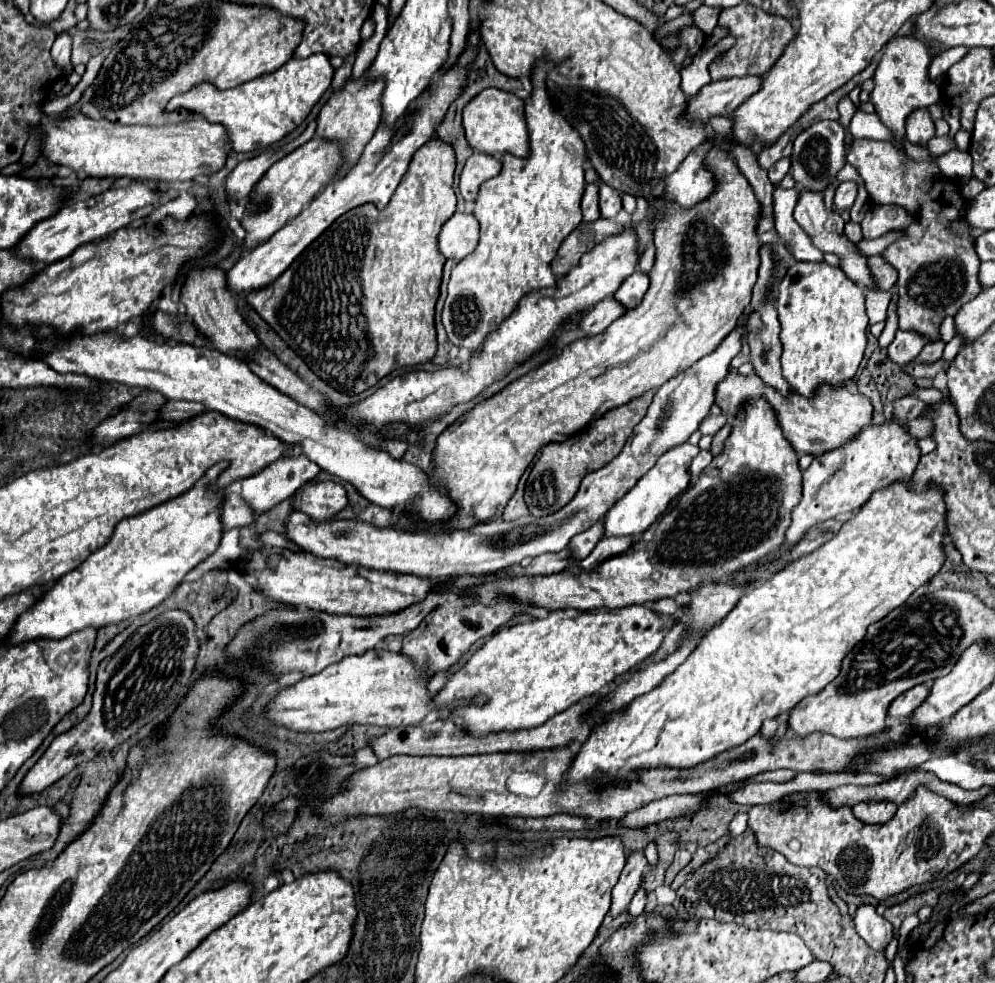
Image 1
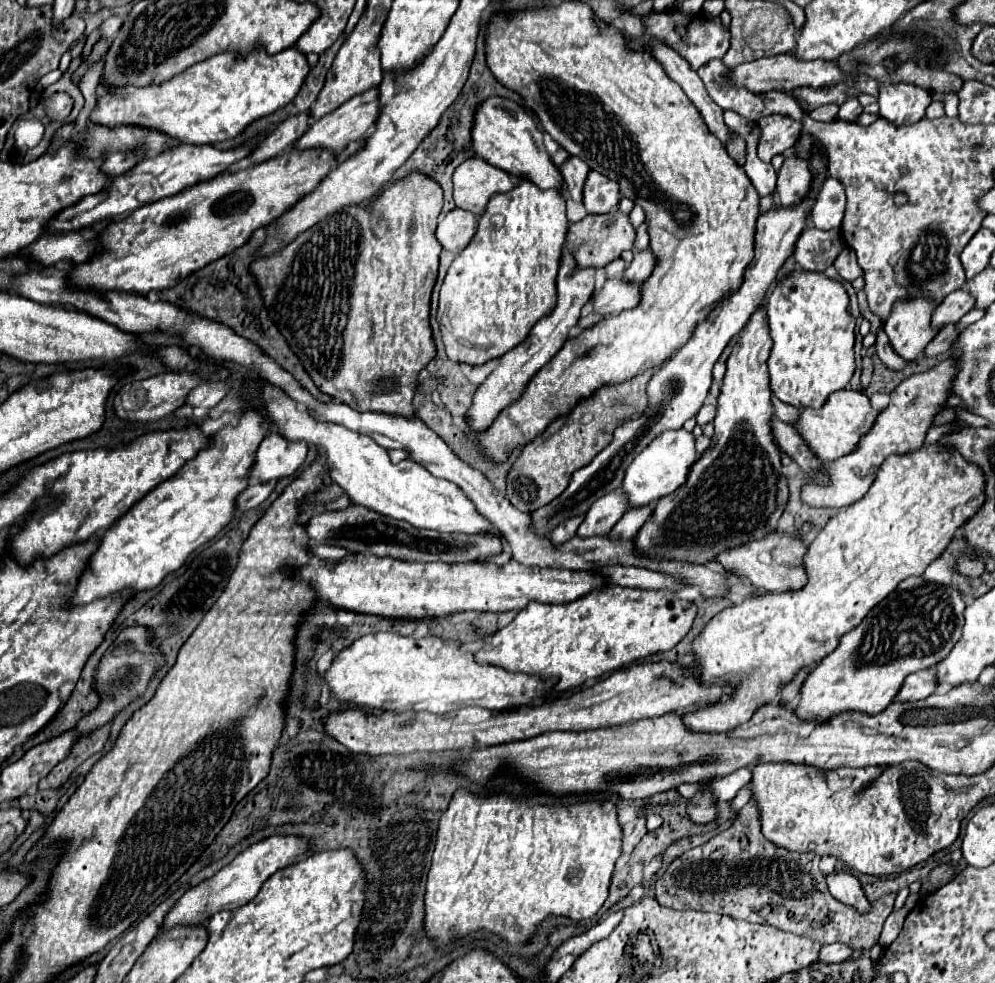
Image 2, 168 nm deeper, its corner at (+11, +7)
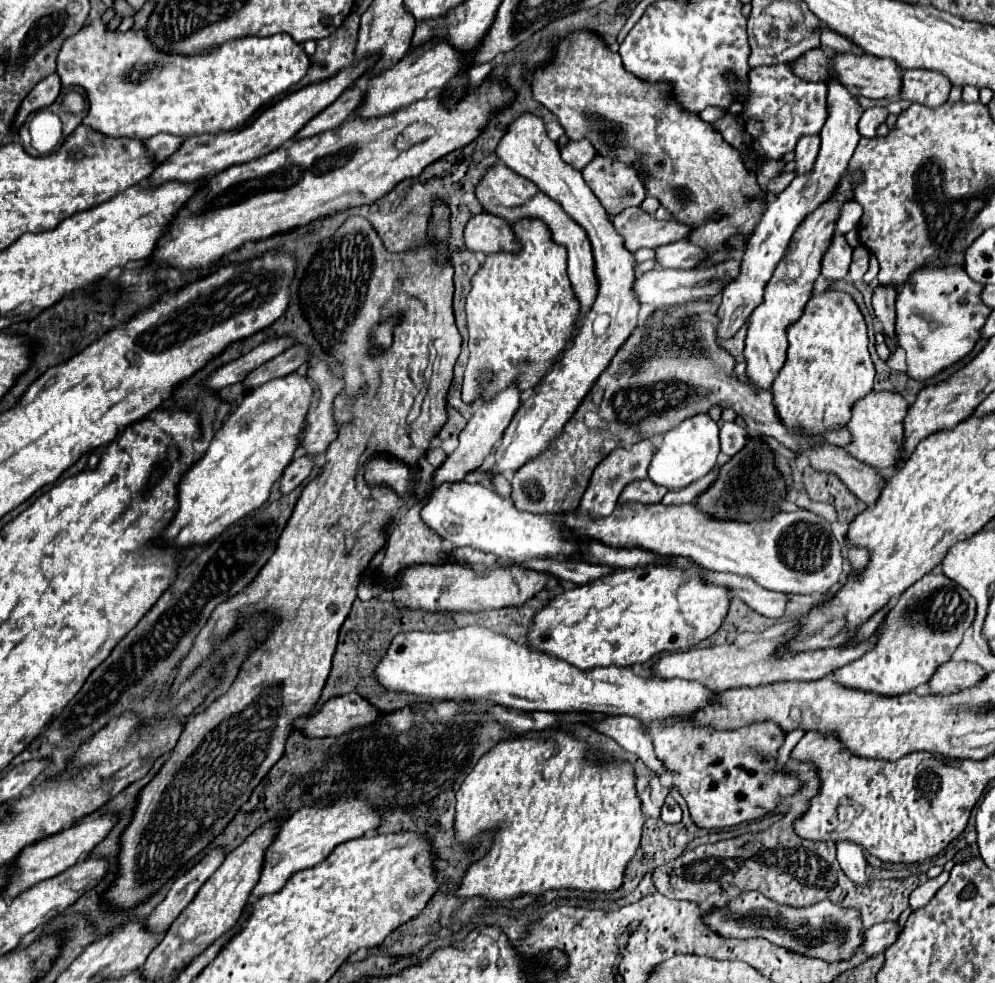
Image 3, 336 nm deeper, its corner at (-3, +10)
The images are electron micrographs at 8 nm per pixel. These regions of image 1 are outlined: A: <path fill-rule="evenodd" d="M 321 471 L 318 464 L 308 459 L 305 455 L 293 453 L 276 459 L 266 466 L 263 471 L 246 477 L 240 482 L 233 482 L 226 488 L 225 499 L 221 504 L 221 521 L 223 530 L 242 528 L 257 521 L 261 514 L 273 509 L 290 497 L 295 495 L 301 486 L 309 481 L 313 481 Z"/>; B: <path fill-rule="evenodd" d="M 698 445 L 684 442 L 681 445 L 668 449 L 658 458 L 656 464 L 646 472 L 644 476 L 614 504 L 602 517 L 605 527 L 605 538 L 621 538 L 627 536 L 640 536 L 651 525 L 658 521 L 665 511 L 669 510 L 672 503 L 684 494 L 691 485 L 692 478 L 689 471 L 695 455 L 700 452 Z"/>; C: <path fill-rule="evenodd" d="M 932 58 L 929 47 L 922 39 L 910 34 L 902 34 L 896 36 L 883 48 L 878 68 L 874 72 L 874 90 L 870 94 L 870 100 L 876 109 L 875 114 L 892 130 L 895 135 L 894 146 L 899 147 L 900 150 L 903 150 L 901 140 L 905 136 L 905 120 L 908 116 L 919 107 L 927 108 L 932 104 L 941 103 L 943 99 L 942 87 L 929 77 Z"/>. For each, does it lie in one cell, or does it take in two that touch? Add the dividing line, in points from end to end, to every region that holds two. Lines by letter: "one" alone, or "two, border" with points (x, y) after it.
A: two, border (240, 482), (240, 496), (257, 517)
B: one
C: one

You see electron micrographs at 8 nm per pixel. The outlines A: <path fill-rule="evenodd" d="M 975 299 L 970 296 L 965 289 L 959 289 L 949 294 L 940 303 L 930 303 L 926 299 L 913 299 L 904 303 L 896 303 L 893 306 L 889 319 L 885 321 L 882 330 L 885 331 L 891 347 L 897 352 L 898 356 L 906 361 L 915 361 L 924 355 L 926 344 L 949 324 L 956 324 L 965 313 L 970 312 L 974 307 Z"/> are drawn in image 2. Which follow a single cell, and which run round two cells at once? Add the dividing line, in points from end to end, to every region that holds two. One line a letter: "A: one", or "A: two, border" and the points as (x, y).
A: two, border (937, 304), (930, 317), (930, 323), (937, 330)

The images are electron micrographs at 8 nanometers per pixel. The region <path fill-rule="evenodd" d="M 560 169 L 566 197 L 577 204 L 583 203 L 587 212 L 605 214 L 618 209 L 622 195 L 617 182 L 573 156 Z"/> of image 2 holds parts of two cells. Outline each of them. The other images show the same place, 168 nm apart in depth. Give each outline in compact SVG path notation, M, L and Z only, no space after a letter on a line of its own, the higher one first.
M570 156L569 160L560 166L560 169L566 197L581 204L583 202L583 188L591 168L583 160Z
M589 171L583 188L583 204L591 214L605 214L618 209L621 193L617 182L597 172Z

